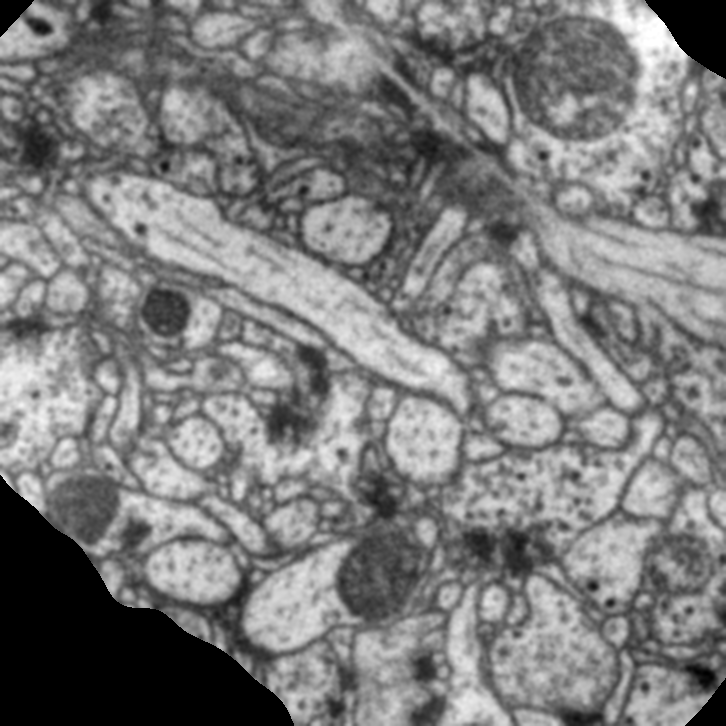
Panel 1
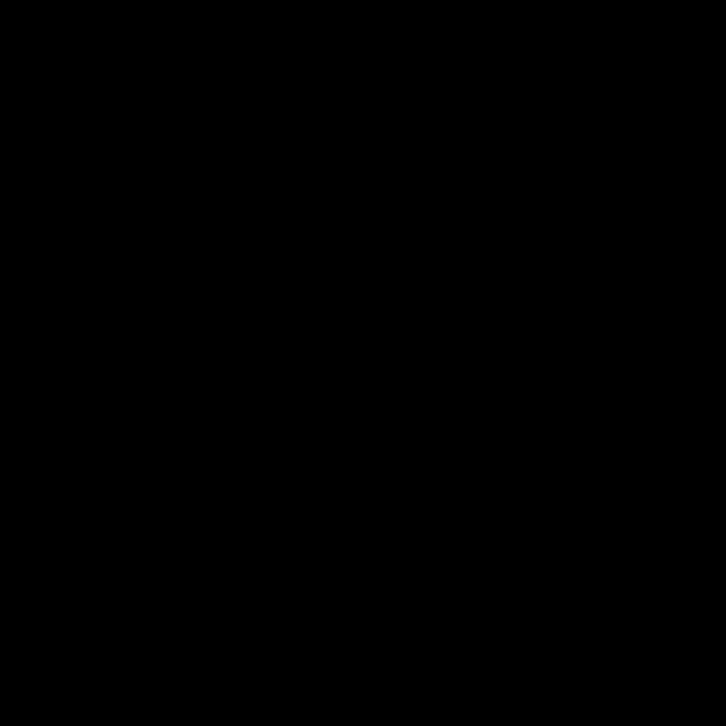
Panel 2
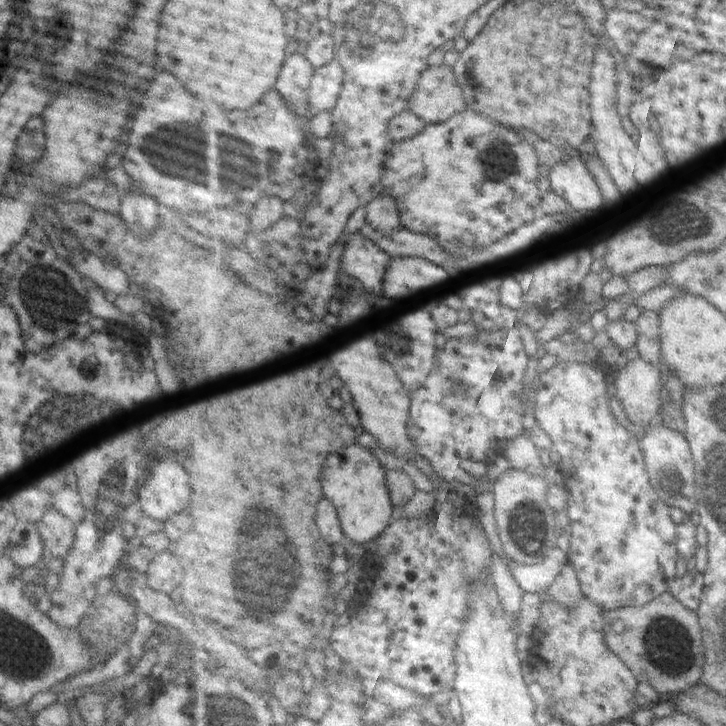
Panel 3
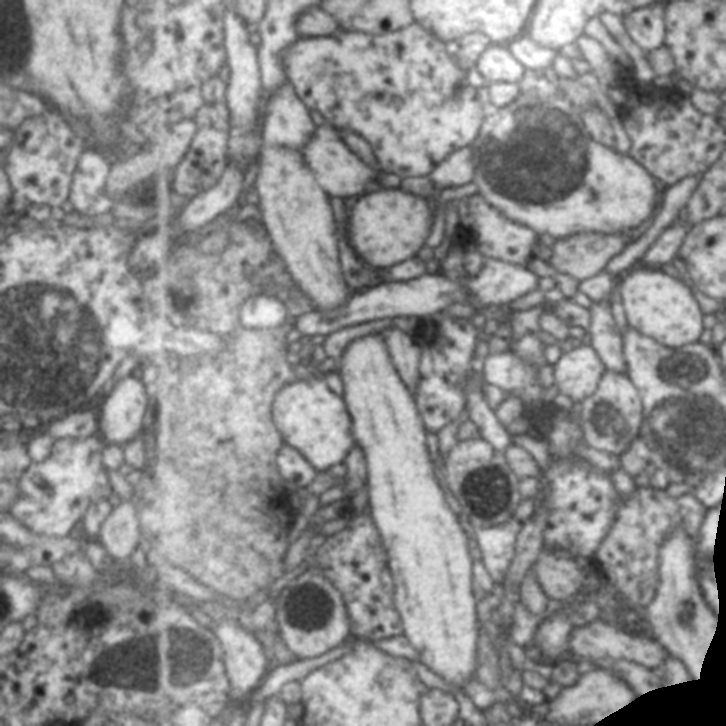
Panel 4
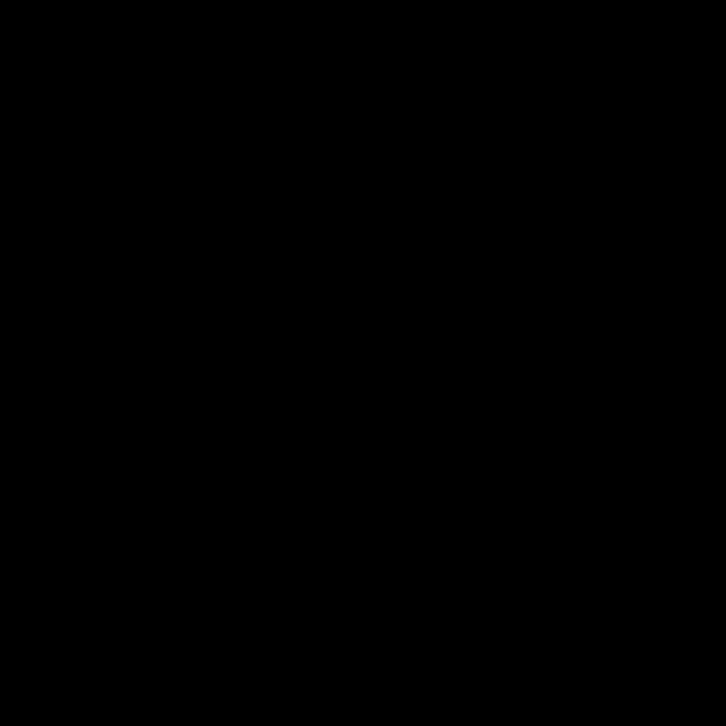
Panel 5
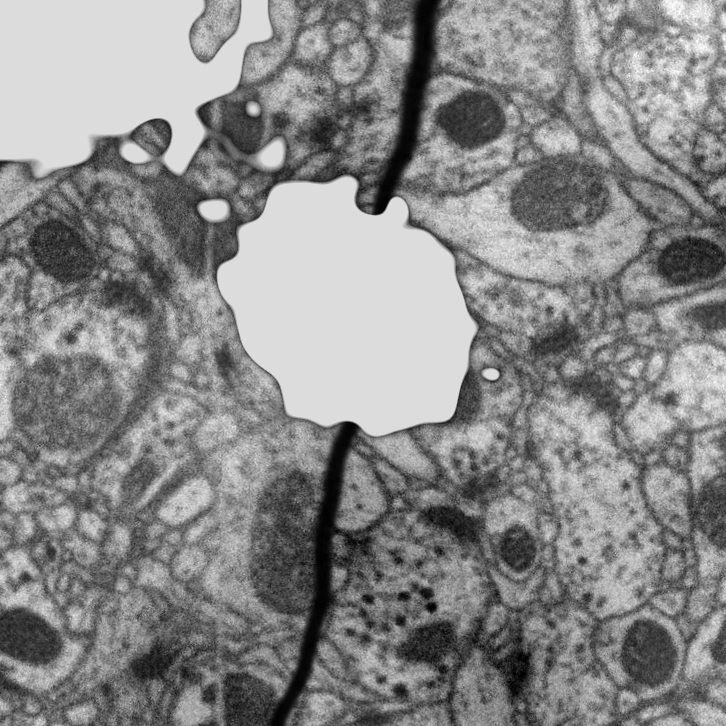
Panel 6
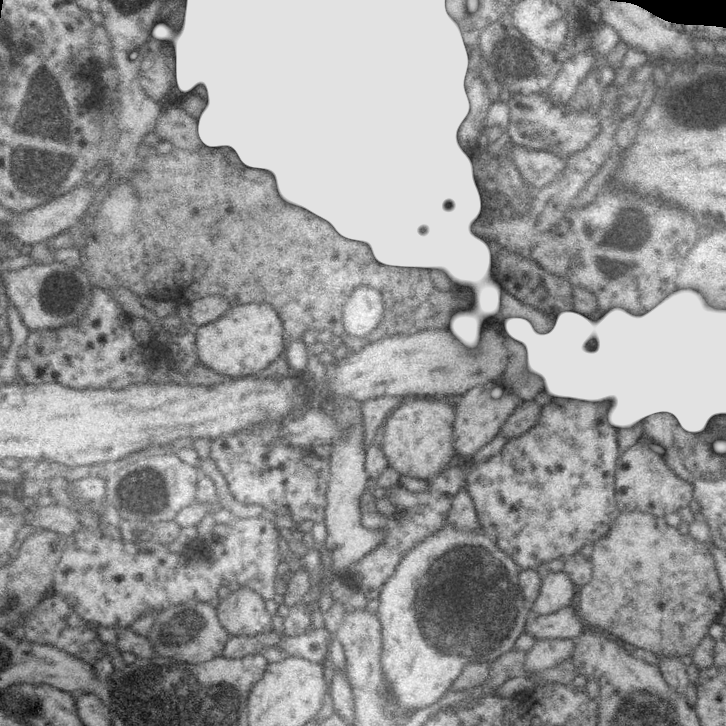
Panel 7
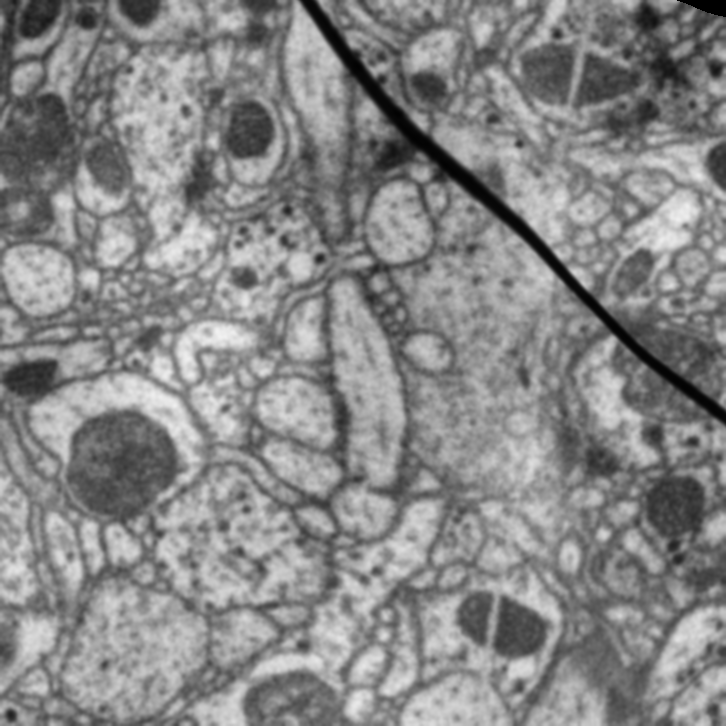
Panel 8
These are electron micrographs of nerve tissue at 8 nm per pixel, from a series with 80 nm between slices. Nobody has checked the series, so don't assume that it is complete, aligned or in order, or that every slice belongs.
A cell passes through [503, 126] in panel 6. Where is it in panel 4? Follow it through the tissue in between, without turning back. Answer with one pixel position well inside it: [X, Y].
[410, 99]

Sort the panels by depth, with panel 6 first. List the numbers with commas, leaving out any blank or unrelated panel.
6, 3, 8, 7, 4, 1

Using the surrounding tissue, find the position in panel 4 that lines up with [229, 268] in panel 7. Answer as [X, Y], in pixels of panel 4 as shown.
[249, 449]

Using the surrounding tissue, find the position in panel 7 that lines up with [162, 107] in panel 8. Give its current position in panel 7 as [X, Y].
[119, 577]

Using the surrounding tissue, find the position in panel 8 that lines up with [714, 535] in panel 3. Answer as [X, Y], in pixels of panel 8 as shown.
[68, 101]

